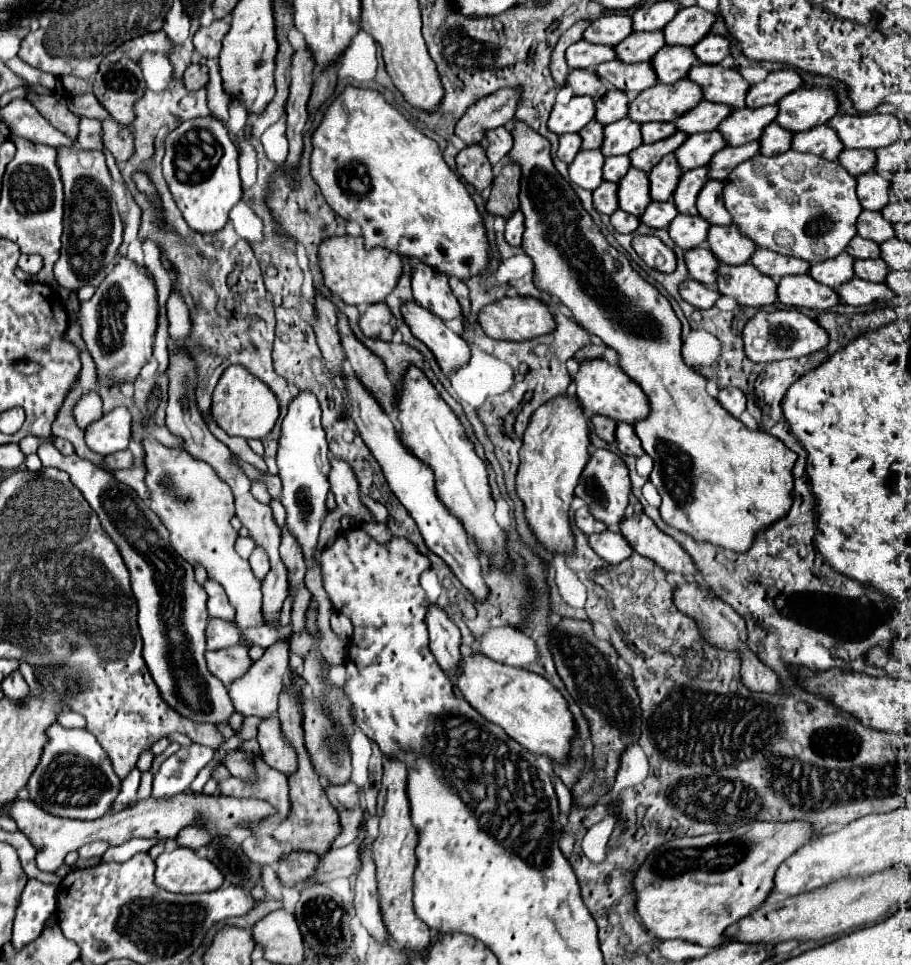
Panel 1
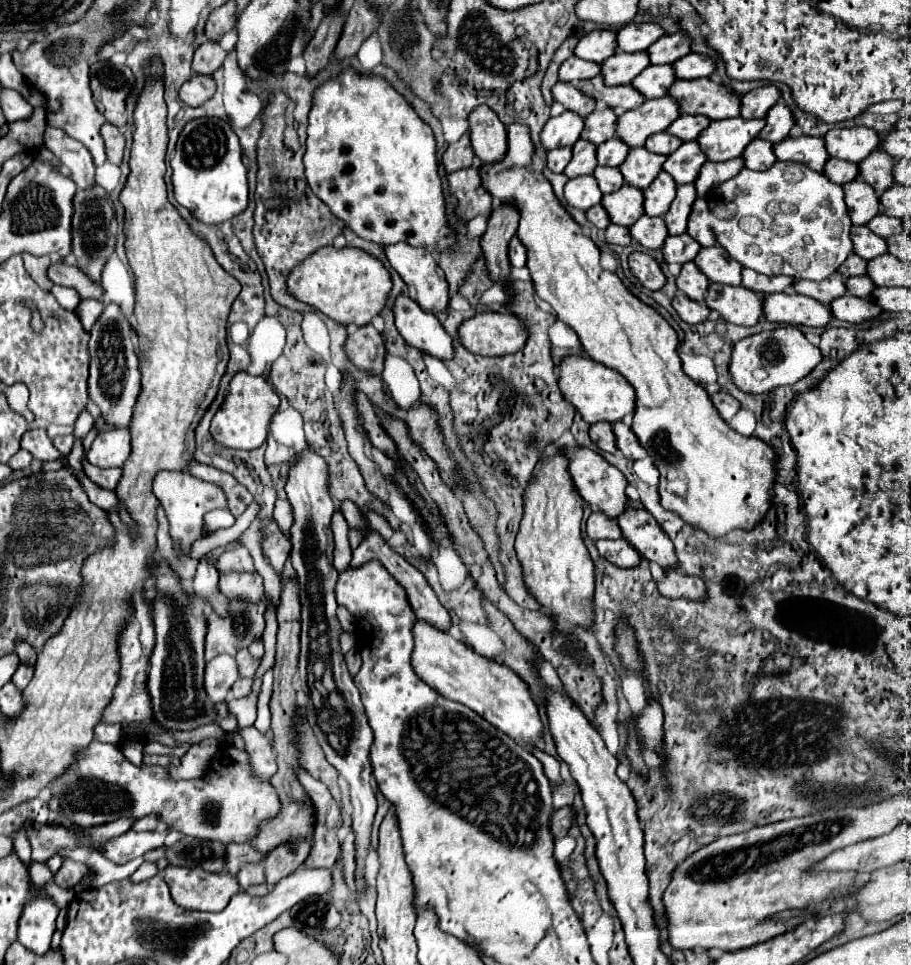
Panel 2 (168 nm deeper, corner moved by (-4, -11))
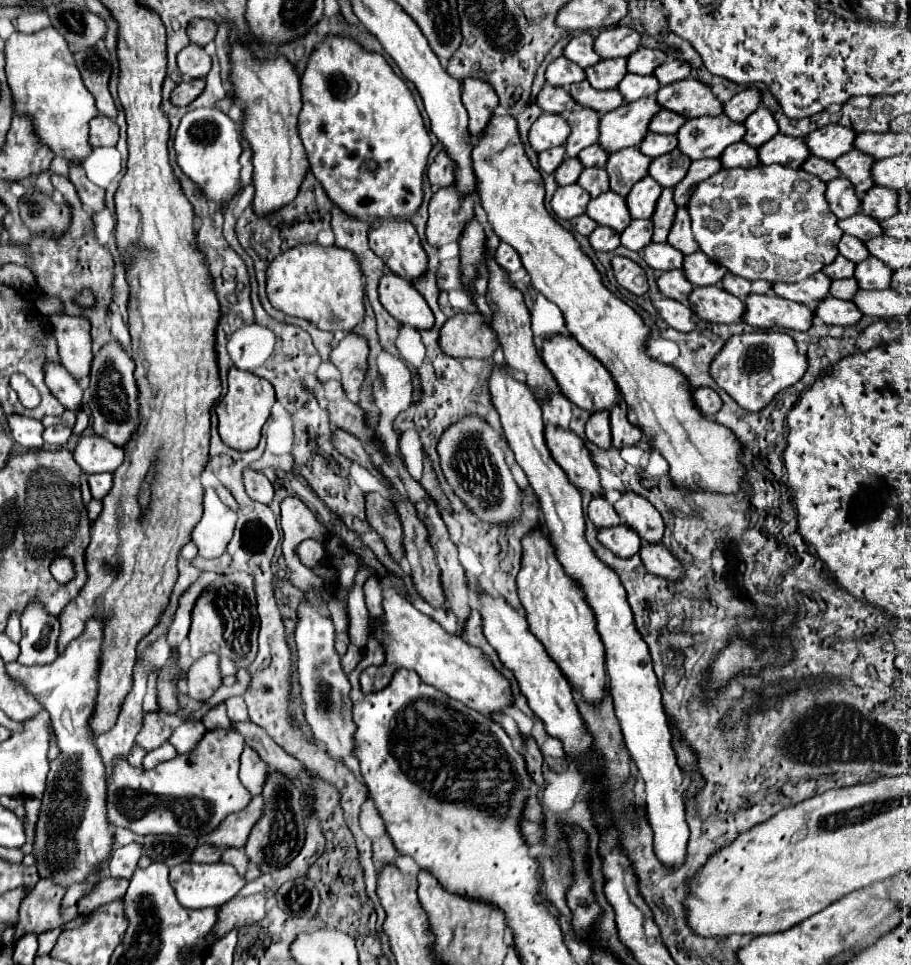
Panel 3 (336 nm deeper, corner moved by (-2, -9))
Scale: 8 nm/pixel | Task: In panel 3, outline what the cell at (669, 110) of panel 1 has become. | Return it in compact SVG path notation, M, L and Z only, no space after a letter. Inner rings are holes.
M649 96L603 114L599 124L599 146L607 148L609 154L627 146L639 146L649 132L647 126L651 118L659 112L659 108L661 106L655 96Z

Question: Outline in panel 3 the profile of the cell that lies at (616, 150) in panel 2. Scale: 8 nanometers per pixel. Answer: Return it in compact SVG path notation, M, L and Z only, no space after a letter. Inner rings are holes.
M593 144L593 146L589 146L587 150L581 150L577 158L581 160L581 164L583 164L585 168L593 168L593 166L603 168L603 166L607 164L609 154L607 154L599 144Z

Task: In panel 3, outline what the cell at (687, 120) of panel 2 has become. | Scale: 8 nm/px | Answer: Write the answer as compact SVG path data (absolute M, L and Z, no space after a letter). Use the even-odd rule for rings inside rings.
M659 110L659 114L655 114L655 118L651 118L649 122L649 132L657 132L657 134L677 134L677 130L683 126L685 118L681 114L675 114L671 110Z

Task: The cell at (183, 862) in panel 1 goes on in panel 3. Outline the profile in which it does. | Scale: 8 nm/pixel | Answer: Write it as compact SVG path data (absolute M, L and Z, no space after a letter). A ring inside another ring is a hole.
M185 862L175 868L171 868L171 886L177 892L177 900L185 908L209 908L209 906L223 906L223 902L229 902L247 882L243 876L237 874L237 870L227 862L213 862L213 864L193 864Z

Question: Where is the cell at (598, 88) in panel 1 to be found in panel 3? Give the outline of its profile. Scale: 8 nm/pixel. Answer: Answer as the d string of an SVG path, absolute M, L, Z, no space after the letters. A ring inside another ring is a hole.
M545 84L541 88L535 102L543 112L551 112L551 114L561 114L575 106L575 100L569 96L569 92L565 88L555 88L549 84Z

